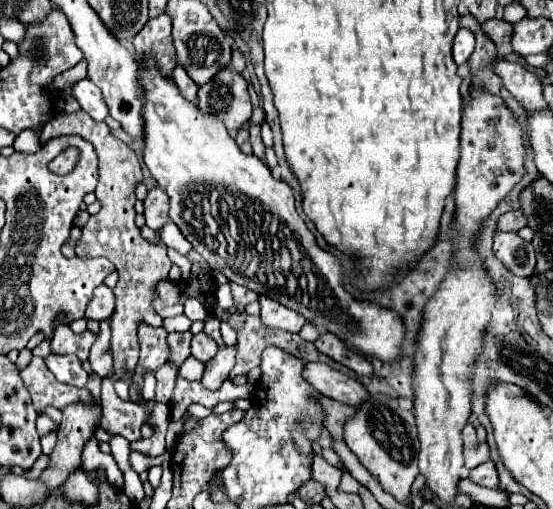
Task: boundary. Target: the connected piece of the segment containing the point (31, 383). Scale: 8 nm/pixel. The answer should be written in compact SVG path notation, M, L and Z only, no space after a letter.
M34 356L30 366L26 370L20 372L22 382L26 386L26 390L30 392L32 404L36 408L38 414L44 414L44 410L48 406L54 408L64 408L68 404L94 404L94 398L90 394L90 390L86 388L74 388L74 386L64 386L60 382L56 382L56 378L52 378L52 372L46 368L44 360Z

